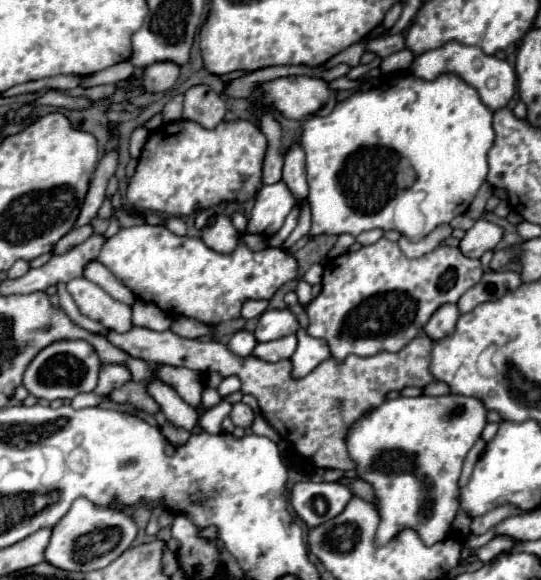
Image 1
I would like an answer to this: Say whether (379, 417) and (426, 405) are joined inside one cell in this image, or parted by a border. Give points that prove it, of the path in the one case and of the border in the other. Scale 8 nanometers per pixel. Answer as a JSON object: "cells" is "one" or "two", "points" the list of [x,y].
{"cells":"one","points":[[395,408],[408,417]]}

